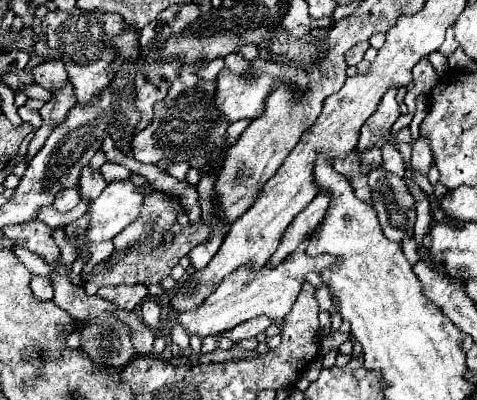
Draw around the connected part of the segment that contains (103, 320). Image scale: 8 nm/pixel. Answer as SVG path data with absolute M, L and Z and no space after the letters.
M109 312L85 324L81 348L87 350L91 360L105 366L125 366L135 354L129 328Z

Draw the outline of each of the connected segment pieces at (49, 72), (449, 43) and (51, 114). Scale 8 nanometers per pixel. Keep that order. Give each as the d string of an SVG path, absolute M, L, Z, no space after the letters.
M51 60L35 68L35 82L53 92L53 90L61 90L69 82L69 76L61 60Z
M453 26L449 27L449 32L446 32L445 41L443 42L443 46L439 48L439 52L443 52L445 56L449 56L449 54L453 54L455 50L457 50L459 46L457 46L457 41L454 36Z
M71 84L65 86L61 92L53 92L53 98L49 102L45 102L45 106L39 110L41 118L43 118L43 126L37 130L35 138L31 140L29 144L29 150L27 150L27 156L24 157L25 162L29 162L45 144L45 140L49 138L49 134L61 124L67 120L67 114L69 110L75 106L75 94L73 94L73 88Z

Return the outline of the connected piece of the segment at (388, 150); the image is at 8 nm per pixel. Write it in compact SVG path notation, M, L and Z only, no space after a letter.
M383 144L381 152L383 152L383 168L393 172L393 174L397 174L399 178L403 178L403 174L405 174L403 156L391 144Z

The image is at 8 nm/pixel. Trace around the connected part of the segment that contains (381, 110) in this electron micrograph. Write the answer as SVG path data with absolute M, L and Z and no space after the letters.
M391 88L385 98L381 100L381 106L377 108L377 112L373 114L373 118L369 118L363 128L361 128L361 136L359 136L359 144L357 150L371 150L375 146L379 146L379 140L385 138L391 132L391 126L397 122L397 118L401 116L399 112L399 104L395 102L395 94L397 88Z

